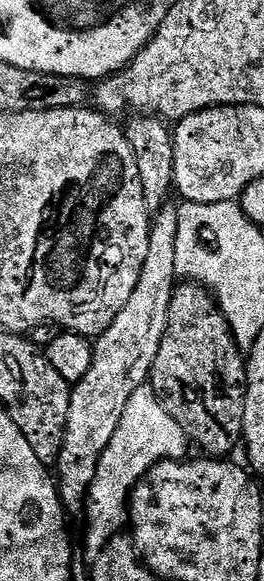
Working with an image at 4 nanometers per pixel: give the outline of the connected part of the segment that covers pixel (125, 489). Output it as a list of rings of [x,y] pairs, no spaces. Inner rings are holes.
[[[152,383],[141,384],[139,390],[131,394],[127,410],[123,410],[119,430],[115,430],[111,446],[107,446],[107,450],[104,451],[95,482],[89,491],[89,525],[85,528],[85,548],[90,552],[90,557],[100,556],[107,542],[111,542],[111,538],[126,531],[130,523],[129,502],[133,499],[137,483],[161,460],[186,459],[188,452],[185,451],[188,448],[191,448],[191,441],[184,426],[166,410]]]

